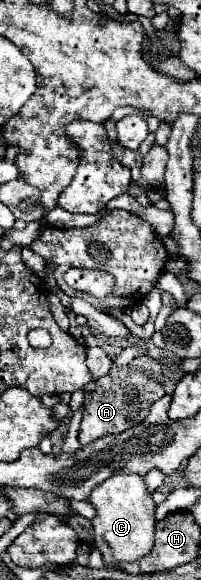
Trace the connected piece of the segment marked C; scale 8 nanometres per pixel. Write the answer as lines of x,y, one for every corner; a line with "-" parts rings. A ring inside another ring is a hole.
114,474
94,488
90,502
96,508
96,516
92,520
96,532
94,546
100,550
106,564
136,562
152,550
156,504
152,500
152,494
144,486
144,478
140,478
138,474

